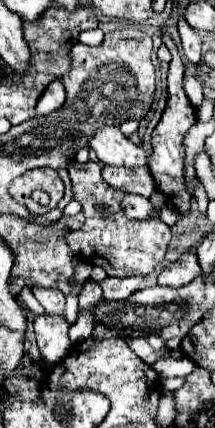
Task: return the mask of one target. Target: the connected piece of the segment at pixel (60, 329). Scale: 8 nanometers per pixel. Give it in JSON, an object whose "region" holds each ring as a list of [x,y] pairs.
{"region":[[[41,314],[41,316],[35,316],[33,326],[35,326],[37,344],[43,358],[53,364],[61,362],[61,358],[67,356],[73,346],[68,335],[71,328],[69,320],[63,314],[55,314],[55,316]]]}

